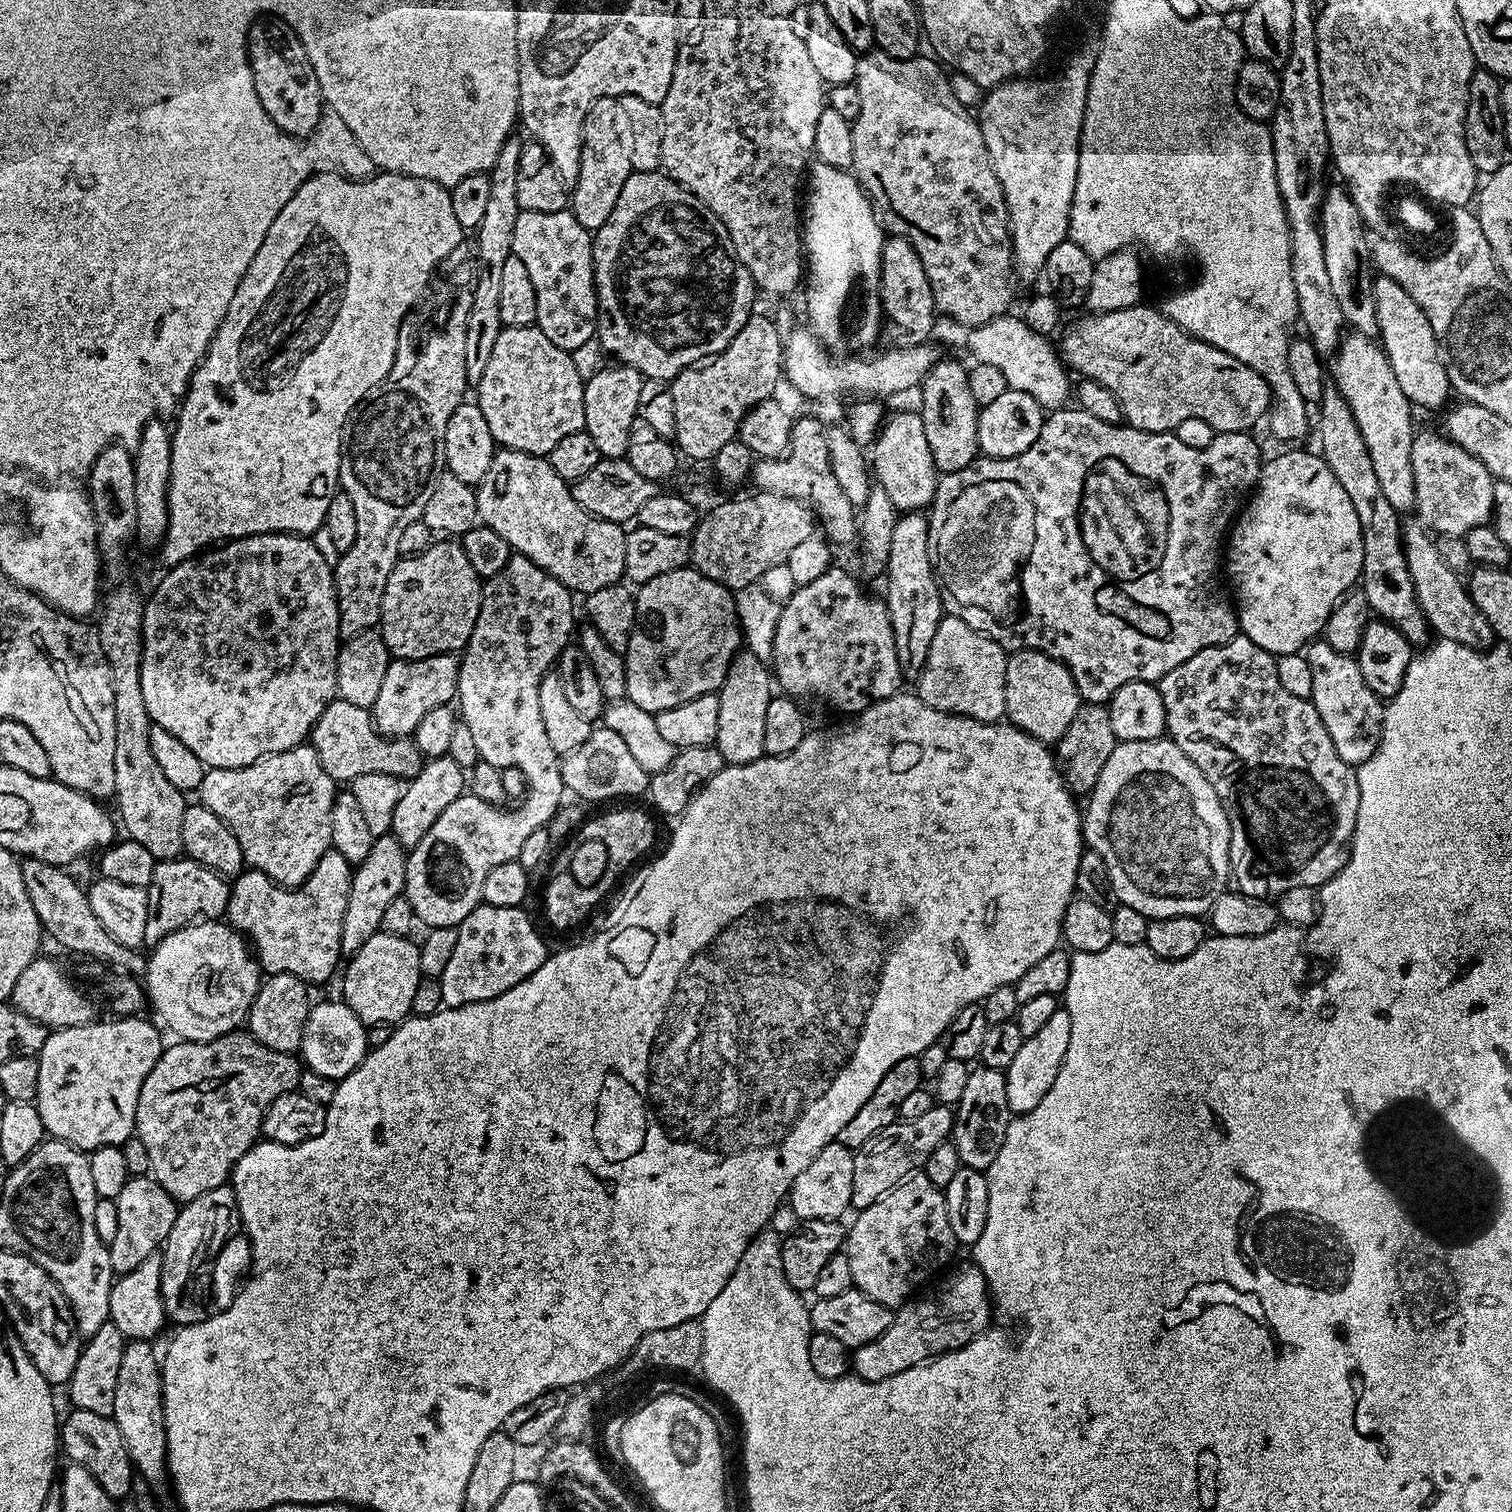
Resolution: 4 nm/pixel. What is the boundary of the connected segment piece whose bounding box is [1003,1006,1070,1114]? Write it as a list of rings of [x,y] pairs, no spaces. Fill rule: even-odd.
[[[1057,1006],[1054,1015],[1042,1025],[1036,1033],[1024,1037],[1022,1047],[1014,1062],[1003,1069],[1006,1078],[1006,1102],[1014,1114],[1029,1112],[1042,1102],[1046,1090],[1054,1086],[1054,1078],[1058,1078],[1058,1070],[1062,1070],[1062,1058],[1066,1058],[1066,1050],[1070,1047],[1070,1014],[1067,1008]]]

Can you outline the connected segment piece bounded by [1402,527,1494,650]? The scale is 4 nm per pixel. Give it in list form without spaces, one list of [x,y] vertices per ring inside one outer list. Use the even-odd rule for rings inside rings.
[[[1405,527],[1402,543],[1406,566],[1414,582],[1414,594],[1418,598],[1418,606],[1422,606],[1422,614],[1428,619],[1429,629],[1442,640],[1453,640],[1462,646],[1481,650],[1491,649],[1494,637],[1490,622],[1486,622],[1486,618],[1482,618],[1482,610],[1474,606],[1465,581],[1457,572],[1450,570],[1446,562],[1442,562],[1435,539],[1423,527],[1420,528]]]

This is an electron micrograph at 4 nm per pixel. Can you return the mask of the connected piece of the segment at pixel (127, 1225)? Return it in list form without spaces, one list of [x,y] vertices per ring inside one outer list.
[[[151,1175],[133,1176],[122,1186],[122,1194],[115,1199],[118,1214],[118,1230],[112,1244],[108,1245],[110,1266],[113,1273],[123,1274],[134,1270],[150,1254],[154,1254],[163,1245],[170,1234],[170,1226],[174,1226],[174,1218],[178,1211],[178,1201]]]

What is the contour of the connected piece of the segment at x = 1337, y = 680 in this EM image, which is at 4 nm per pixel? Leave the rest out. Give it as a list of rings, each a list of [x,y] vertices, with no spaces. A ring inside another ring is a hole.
[[[1322,638],[1311,641],[1302,654],[1310,662],[1310,679],[1314,685],[1312,705],[1318,710],[1318,718],[1322,718],[1322,726],[1326,726],[1326,734],[1330,734],[1330,742],[1334,742],[1334,750],[1338,750],[1338,758],[1353,766],[1365,764],[1380,744],[1385,701],[1366,686],[1355,655],[1334,650]]]

